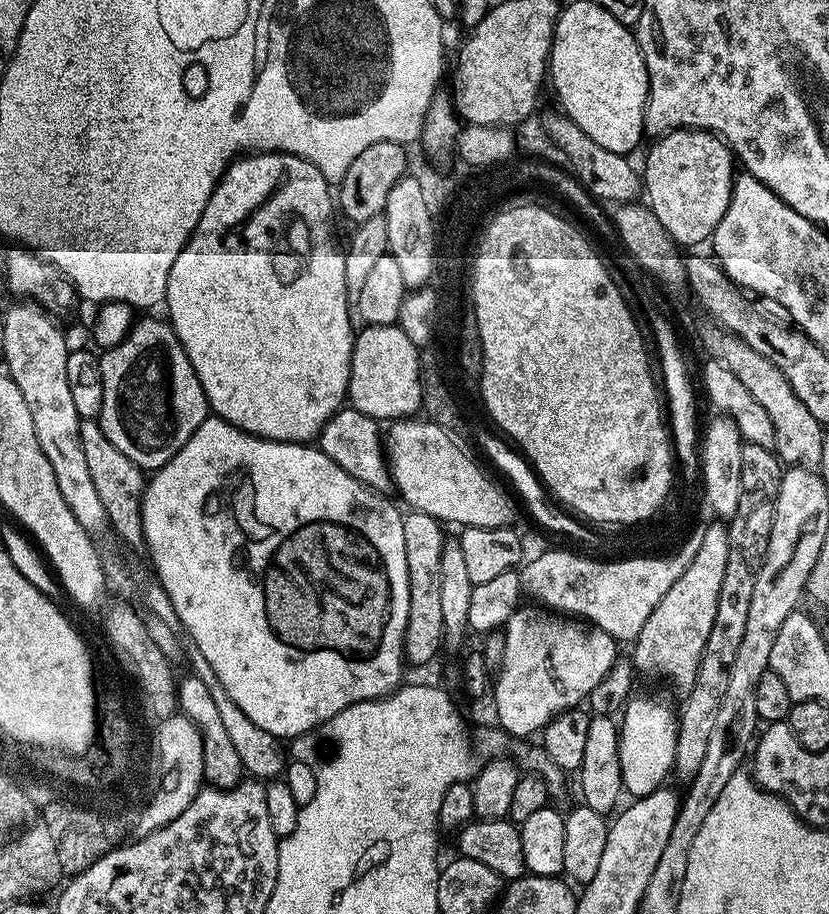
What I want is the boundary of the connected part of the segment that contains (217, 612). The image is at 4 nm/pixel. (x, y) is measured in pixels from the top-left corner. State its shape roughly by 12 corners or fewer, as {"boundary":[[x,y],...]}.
{"boundary":[[222,419],[144,489],[226,693],[295,738],[401,687],[404,518]]}

